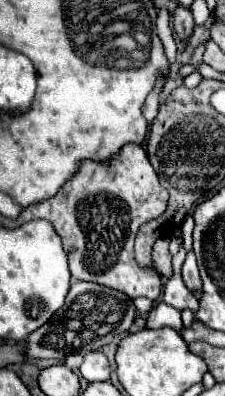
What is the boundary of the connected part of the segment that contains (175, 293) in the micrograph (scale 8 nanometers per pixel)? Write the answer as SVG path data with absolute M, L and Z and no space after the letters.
M181 228L173 230L173 234L180 240L180 250L172 257L173 276L165 284L163 302L176 309L187 309L191 310L193 314L197 314L199 309L198 299L191 294L191 290L187 290L181 275L181 269L187 256L187 253L183 250Z

